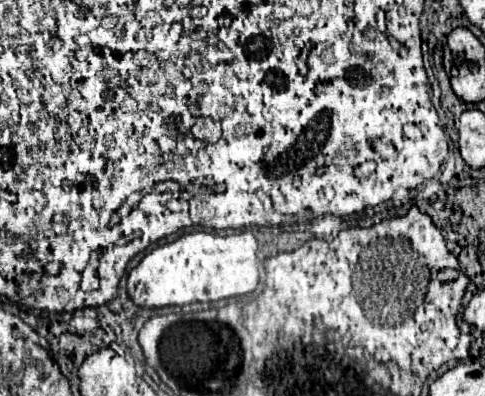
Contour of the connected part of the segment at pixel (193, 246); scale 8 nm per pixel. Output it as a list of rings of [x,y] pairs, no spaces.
[[[252,230],[230,236],[210,232],[184,234],[176,242],[158,246],[142,258],[142,262],[128,274],[128,294],[134,304],[144,308],[184,306],[250,294],[260,280],[256,252],[258,242]]]

